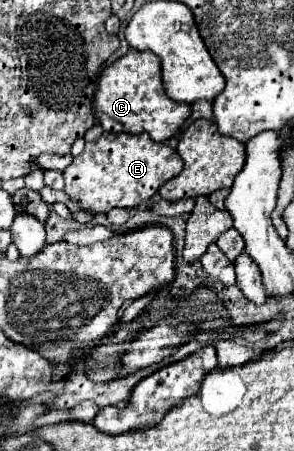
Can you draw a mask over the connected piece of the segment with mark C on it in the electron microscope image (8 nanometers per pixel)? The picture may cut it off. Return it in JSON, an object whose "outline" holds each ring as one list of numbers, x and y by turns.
{"outline":[[131,49,127,55,107,65,99,77,99,87,95,93,95,115,101,127,109,133,149,133,153,141,163,143,173,137,185,119,191,115,191,105,175,103,167,97,163,87,161,59,151,51]]}

